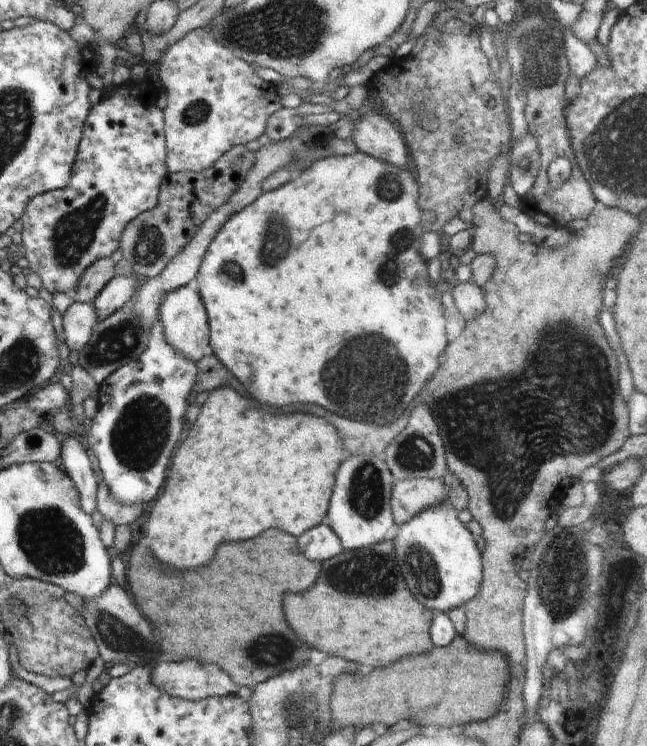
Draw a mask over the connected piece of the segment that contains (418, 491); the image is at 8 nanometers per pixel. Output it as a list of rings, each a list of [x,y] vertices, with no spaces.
[[[402,479],[395,481],[391,492],[393,521],[407,523],[415,514],[447,500],[449,487],[442,479]]]

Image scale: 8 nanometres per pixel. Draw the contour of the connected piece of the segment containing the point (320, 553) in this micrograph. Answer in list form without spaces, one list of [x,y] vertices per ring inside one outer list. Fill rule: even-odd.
[[[324,523],[316,525],[316,528],[300,536],[298,546],[300,546],[300,552],[308,556],[308,560],[316,560],[316,562],[328,560],[343,550],[341,540]]]

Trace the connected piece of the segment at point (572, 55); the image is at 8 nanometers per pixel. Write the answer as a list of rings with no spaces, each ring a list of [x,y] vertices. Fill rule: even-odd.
[[[563,27],[563,47],[570,72],[580,79],[597,63],[597,58],[591,53],[588,45],[568,27]]]

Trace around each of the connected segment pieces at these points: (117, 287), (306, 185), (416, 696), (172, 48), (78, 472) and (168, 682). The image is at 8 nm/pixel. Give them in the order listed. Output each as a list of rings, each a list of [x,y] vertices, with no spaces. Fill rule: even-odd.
[[[134,274],[115,275],[92,302],[97,320],[104,320],[120,310],[133,297],[138,283],[140,280]]]
[[[357,151],[350,155],[332,155],[330,157],[324,157],[314,161],[311,165],[308,165],[305,170],[301,171],[300,176],[296,180],[291,180],[278,188],[271,191],[264,191],[252,204],[249,204],[246,208],[233,214],[220,229],[220,232],[212,239],[212,242],[208,245],[206,254],[202,259],[200,265],[197,281],[198,281],[198,294],[204,303],[209,326],[209,343],[213,350],[213,355],[222,361],[222,364],[242,385],[245,386],[247,394],[253,399],[264,406],[270,406],[270,408],[283,407],[284,405],[294,405],[296,403],[302,403],[308,405],[308,402],[312,404],[318,404],[322,406],[328,413],[334,412],[338,416],[350,419],[358,420],[358,422],[376,424],[376,426],[383,427],[392,424],[395,420],[398,420],[405,414],[406,410],[412,404],[418,393],[423,389],[423,386],[432,380],[432,377],[436,374],[436,371],[442,366],[442,359],[447,349],[446,339],[446,319],[448,313],[446,312],[441,300],[439,299],[438,291],[435,284],[432,283],[428,275],[428,263],[421,257],[421,236],[425,231],[423,229],[424,222],[421,220],[423,214],[421,207],[419,206],[419,198],[422,196],[422,187],[418,184],[418,180],[414,179],[408,169],[404,167],[397,167],[390,163],[384,162],[379,158],[370,156],[369,154]]]
[[[458,632],[454,639],[450,646],[434,646],[429,653],[420,654],[420,658],[404,658],[392,668],[372,670],[368,676],[360,680],[354,680],[350,676],[338,678],[338,682],[335,682],[333,686],[329,702],[333,729],[346,725],[356,725],[362,728],[366,725],[382,724],[389,727],[402,719],[412,720],[420,726],[453,728],[462,726],[471,720],[481,721],[490,718],[496,711],[499,711],[507,693],[507,684],[511,676],[507,658],[503,653],[480,652],[472,648],[466,640],[460,638]]]
[[[197,28],[187,32],[179,41],[172,43],[162,55],[160,62],[157,64],[159,68],[159,86],[163,89],[167,96],[166,107],[163,108],[164,115],[164,130],[165,141],[167,146],[166,164],[170,173],[177,173],[180,171],[194,171],[195,173],[211,167],[225,152],[228,152],[232,147],[238,145],[246,145],[250,140],[265,139],[266,121],[271,114],[274,114],[283,106],[280,103],[282,90],[268,81],[264,81],[252,69],[252,66],[242,59],[236,58],[236,55],[228,48],[219,44],[218,40],[214,40],[212,35],[205,30],[205,28]]]
[[[75,434],[62,438],[60,464],[76,485],[82,510],[96,516],[99,483],[86,446]]]
[[[196,660],[157,662],[152,678],[168,694],[191,701],[236,695],[239,689],[218,666],[200,666]]]

